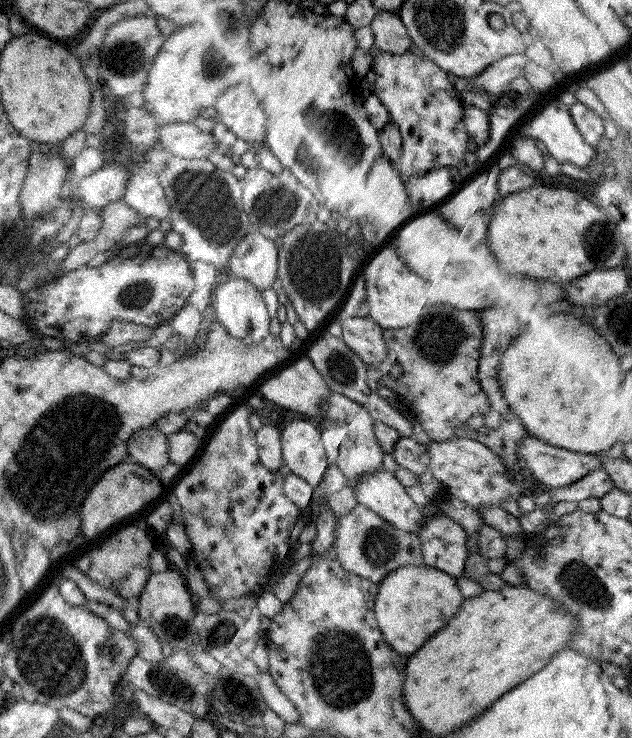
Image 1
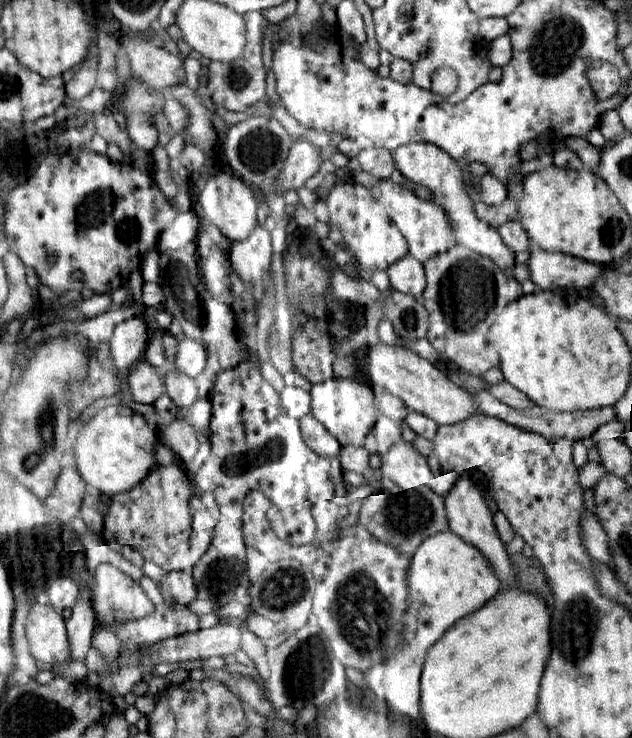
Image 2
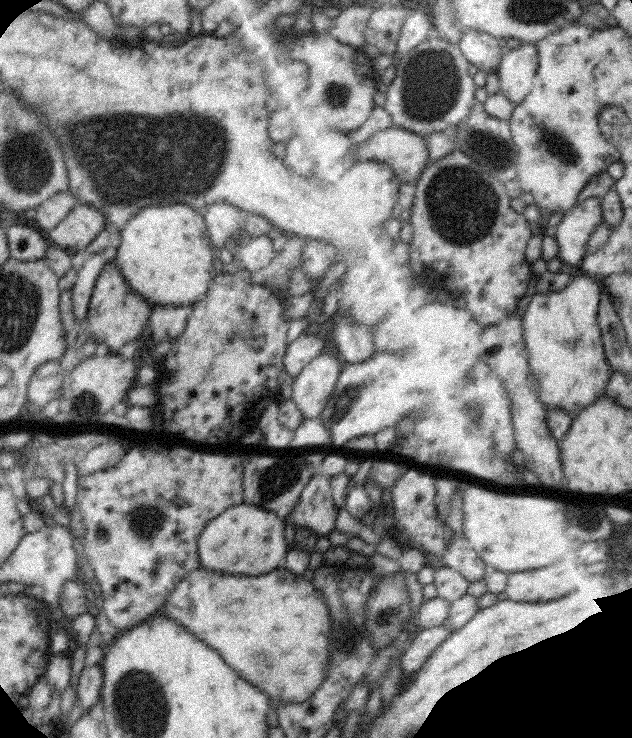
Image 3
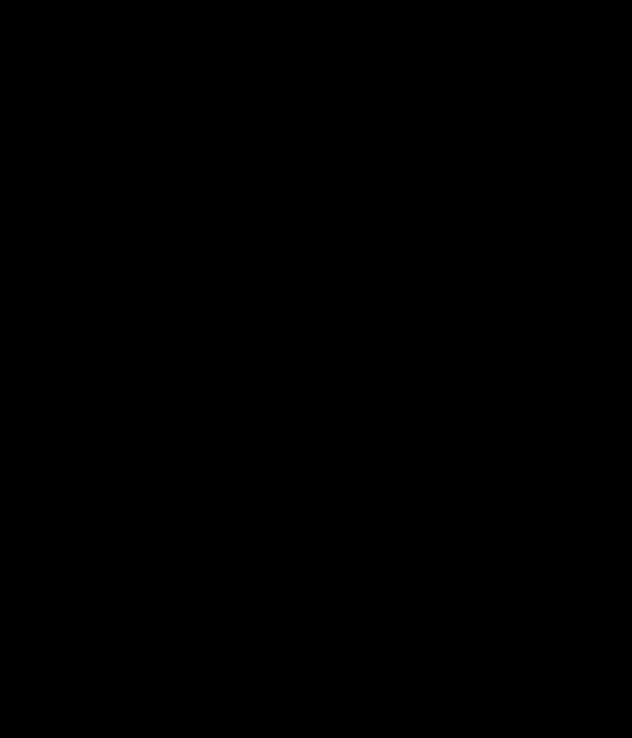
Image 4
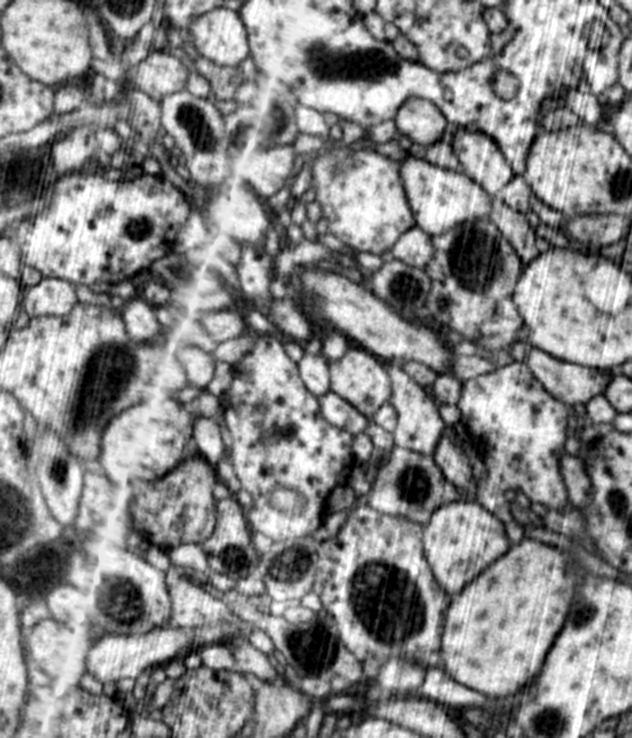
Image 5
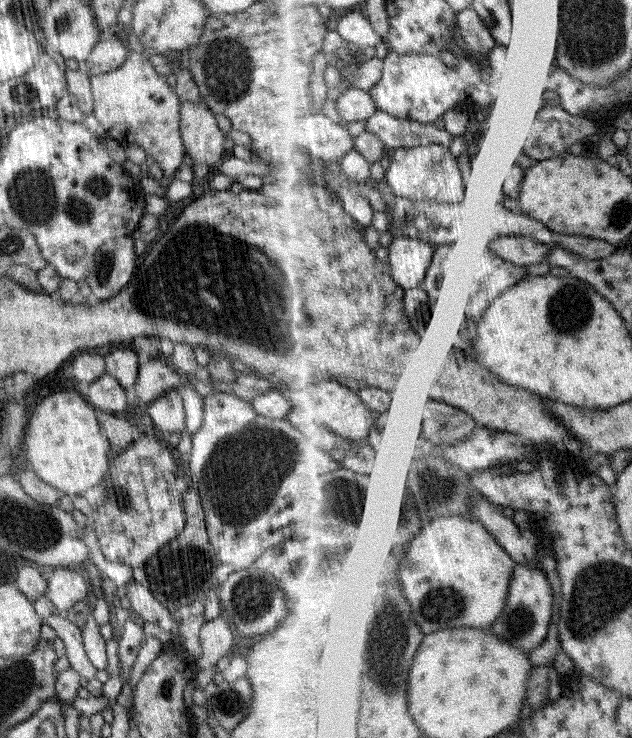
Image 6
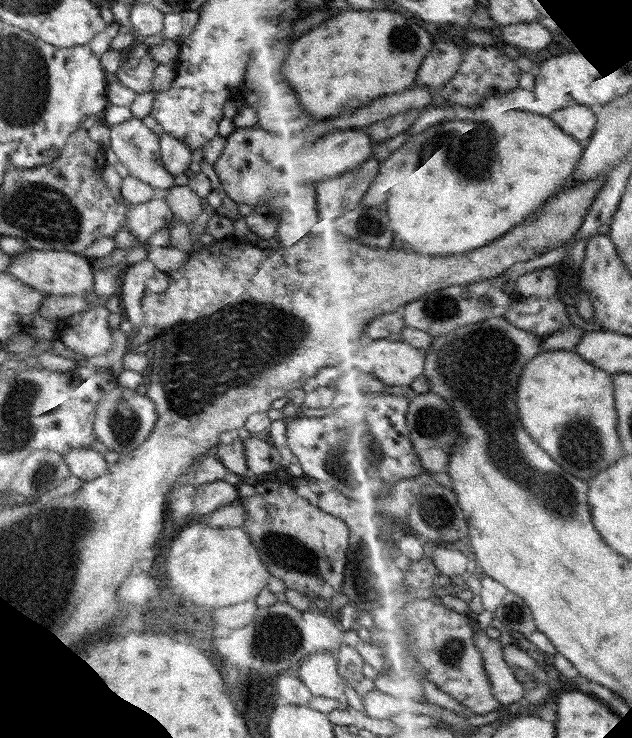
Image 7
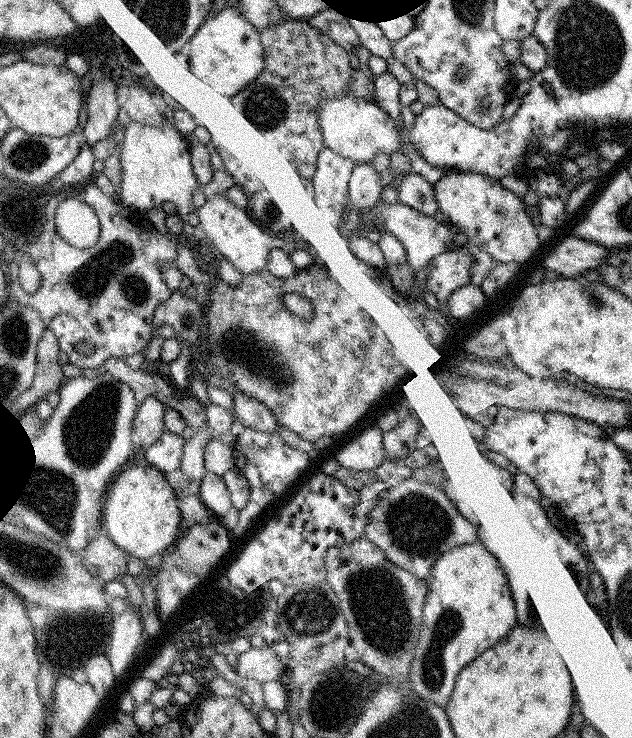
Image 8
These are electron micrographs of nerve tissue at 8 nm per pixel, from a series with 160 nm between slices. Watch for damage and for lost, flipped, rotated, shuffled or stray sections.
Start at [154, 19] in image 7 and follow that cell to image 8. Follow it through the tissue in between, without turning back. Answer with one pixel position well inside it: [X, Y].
[515, 17]

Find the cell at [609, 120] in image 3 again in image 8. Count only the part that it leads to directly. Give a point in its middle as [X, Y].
[457, 30]

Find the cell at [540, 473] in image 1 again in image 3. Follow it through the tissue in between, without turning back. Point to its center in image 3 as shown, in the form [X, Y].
[460, 556]

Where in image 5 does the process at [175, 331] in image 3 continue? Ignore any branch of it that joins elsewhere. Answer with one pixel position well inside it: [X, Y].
[206, 432]

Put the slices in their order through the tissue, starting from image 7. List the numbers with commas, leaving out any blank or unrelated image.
7, 6, 8, 2, 5, 1, 3

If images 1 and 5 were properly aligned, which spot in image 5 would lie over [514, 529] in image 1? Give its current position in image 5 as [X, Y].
[551, 459]

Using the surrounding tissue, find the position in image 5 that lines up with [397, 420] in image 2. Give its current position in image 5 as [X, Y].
[415, 387]

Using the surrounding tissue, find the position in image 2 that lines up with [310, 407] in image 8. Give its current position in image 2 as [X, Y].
[278, 348]

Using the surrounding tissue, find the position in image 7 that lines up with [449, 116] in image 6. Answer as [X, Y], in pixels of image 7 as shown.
[232, 104]

